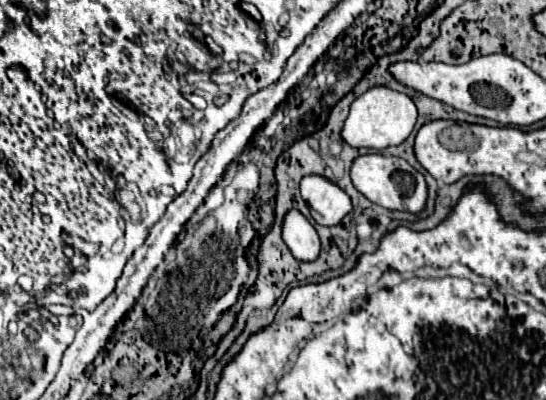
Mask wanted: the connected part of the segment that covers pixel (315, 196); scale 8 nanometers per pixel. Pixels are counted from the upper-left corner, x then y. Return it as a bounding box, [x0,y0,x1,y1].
[301,176,353,226]

